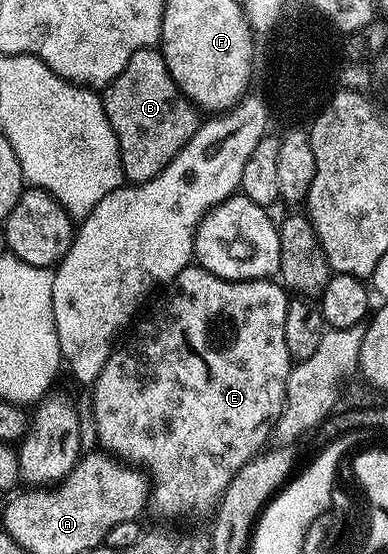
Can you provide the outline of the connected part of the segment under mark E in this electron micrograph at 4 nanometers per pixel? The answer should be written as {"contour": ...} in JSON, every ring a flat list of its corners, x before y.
{"contour":[[189,265,186,269,182,269,182,273,178,273,178,277,174,277,171,283,167,284,164,296,160,299,160,308,156,311,156,316,152,319,152,327,156,332,153,335,136,335,129,341,125,347,117,346,110,358,105,363,98,378,94,382,92,391,92,419,96,422,96,435,100,438,99,446,105,452,113,453,121,457,123,460,129,461,131,464,139,465,141,468,147,469,150,474,150,483,154,488,154,503,157,503,164,511,174,511,180,513,182,511,196,511,199,507,211,508,213,504,219,500,220,494,226,489,226,485,230,485,230,481,234,477,234,473,238,473,238,469,242,469,242,465,252,462,256,458,260,447,264,441,270,437,270,424,279,416,281,409,284,408,284,397,286,393,286,381,288,374,292,372,294,360,292,354,286,349,286,309,288,308,288,301,290,298,289,292,285,290,279,282,273,281,271,278,267,279,223,279,214,273,210,273,206,268,199,265]]}

